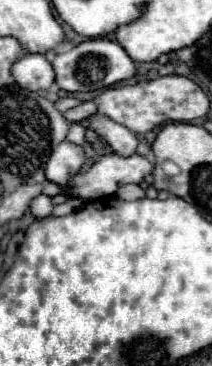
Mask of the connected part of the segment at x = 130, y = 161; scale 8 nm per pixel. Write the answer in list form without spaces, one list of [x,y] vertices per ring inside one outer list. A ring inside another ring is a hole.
[[[103,154],[89,170],[73,174],[67,182],[69,194],[81,200],[111,196],[119,186],[125,184],[141,184],[145,174],[153,170],[153,164],[139,156],[121,156],[121,154]]]

